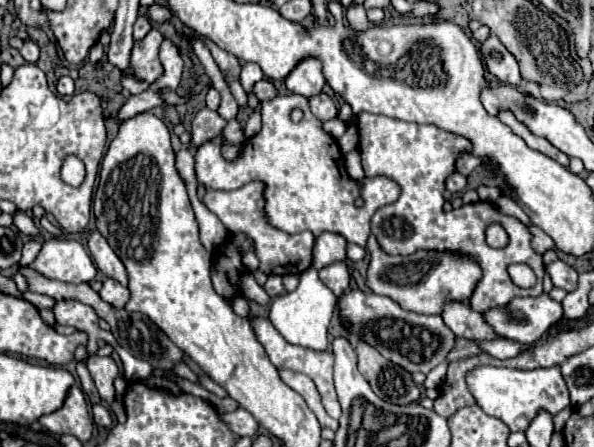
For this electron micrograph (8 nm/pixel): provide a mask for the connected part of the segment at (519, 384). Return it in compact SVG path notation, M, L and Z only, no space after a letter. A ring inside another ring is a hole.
M480 365L466 373L466 383L468 383L468 389L474 395L478 407L486 415L504 421L510 427L510 431L526 431L530 421L534 419L534 415L538 415L538 411L542 407L546 407L546 411L550 411L552 415L556 415L558 411L562 411L566 407L572 407L568 387L566 387L558 367L522 371L522 369Z

